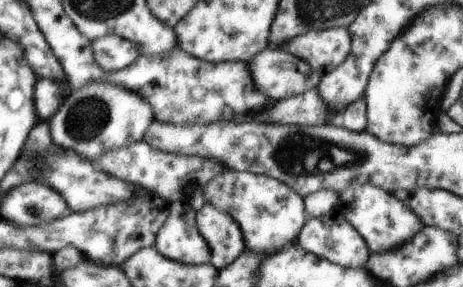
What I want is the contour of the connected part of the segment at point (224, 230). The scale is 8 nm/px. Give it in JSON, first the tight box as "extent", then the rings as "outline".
{"extent":[196,203,247,271],"outline":[[[204,203],[196,214],[196,228],[210,250],[210,263],[222,271],[247,250],[240,225],[227,213]]]}

